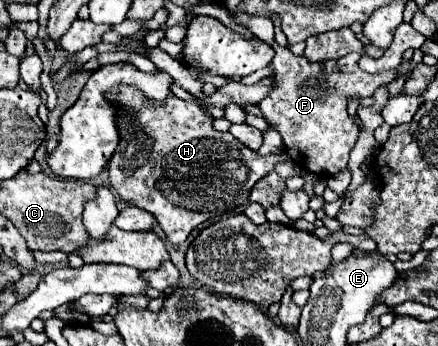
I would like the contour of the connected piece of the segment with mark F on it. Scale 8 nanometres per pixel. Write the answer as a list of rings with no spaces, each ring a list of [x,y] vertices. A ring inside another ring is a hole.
[[[278,43],[272,47],[276,51],[272,59],[276,89],[260,103],[260,109],[282,135],[286,153],[292,155],[296,165],[306,163],[306,171],[330,177],[348,165],[348,155],[358,141],[358,125],[346,111],[348,97],[370,97],[380,85],[392,83],[398,77],[398,69],[372,75],[358,69],[360,53],[314,63],[306,57],[296,57],[288,47]]]

